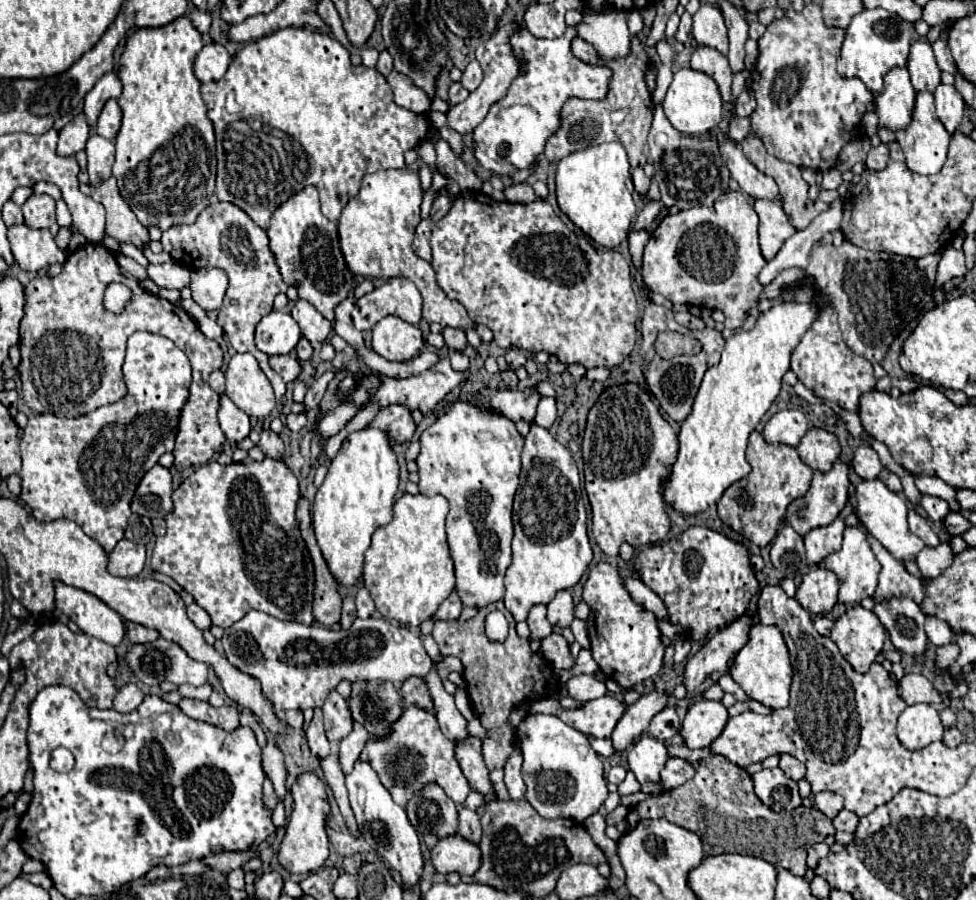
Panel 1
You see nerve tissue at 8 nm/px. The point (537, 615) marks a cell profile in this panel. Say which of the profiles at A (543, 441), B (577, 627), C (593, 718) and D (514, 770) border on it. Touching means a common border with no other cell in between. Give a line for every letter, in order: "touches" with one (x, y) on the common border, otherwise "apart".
A: touches (534, 605)
B: apart
C: apart
D: apart

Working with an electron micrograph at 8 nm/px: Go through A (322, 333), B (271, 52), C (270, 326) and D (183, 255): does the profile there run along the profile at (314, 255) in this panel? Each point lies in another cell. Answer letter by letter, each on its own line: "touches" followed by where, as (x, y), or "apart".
A: touches (317, 310)
B: touches (298, 192)
C: apart
D: touches (275, 259)

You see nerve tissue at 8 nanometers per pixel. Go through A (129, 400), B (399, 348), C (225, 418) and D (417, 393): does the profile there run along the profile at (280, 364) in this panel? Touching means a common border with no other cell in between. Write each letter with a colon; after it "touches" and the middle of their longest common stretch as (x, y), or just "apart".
A: apart
B: apart
C: apart
D: apart

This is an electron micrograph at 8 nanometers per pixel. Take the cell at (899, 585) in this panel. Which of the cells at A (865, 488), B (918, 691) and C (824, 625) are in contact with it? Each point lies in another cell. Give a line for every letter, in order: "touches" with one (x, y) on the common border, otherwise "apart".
A: touches (885, 548)
B: apart
C: apart

